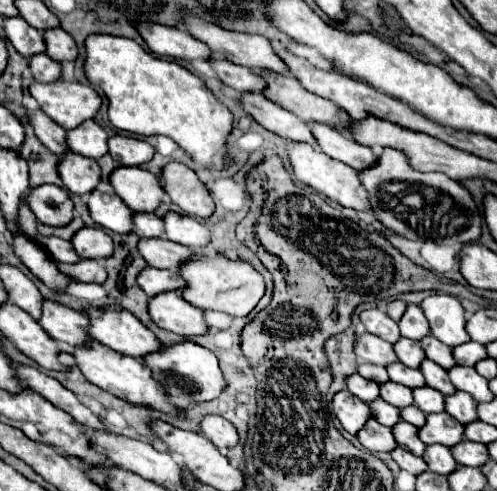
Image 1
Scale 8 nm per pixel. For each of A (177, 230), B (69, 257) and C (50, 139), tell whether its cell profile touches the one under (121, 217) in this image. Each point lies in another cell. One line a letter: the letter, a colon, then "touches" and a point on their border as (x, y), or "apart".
A: apart
B: apart
C: apart

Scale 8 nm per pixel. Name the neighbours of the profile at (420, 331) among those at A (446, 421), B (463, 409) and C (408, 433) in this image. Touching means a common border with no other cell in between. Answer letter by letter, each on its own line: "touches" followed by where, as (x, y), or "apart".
A: apart
B: apart
C: apart

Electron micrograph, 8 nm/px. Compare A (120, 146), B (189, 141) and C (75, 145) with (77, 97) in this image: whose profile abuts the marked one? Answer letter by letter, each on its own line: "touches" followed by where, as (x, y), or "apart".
A: apart
B: touches (96, 89)
C: touches (80, 123)

